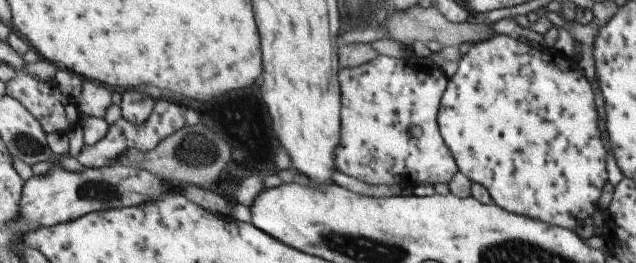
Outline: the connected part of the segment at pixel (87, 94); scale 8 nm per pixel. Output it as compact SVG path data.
M86 80L75 104L77 111L81 111L87 117L105 118L112 105L112 92L104 86L99 86L97 81Z

